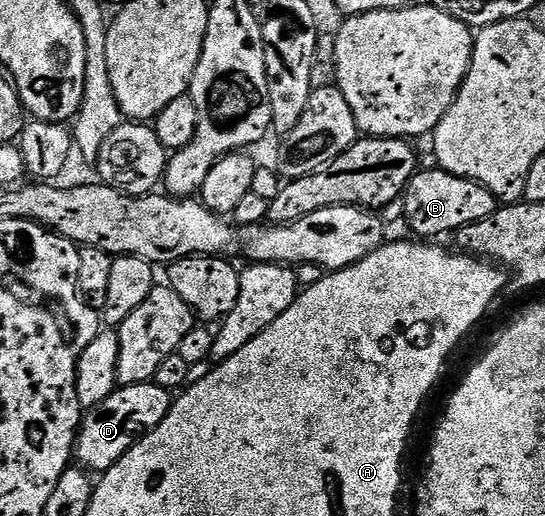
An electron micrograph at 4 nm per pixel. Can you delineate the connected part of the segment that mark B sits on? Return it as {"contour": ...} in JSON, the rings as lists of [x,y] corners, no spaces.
{"contour":[[[439,168],[421,169],[408,182],[408,189],[402,195],[404,218],[413,230],[413,235],[432,240],[435,234],[448,234],[461,230],[463,226],[486,220],[498,209],[498,199],[481,182],[462,176],[454,176]]]}

